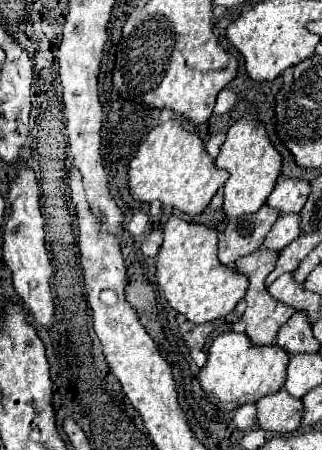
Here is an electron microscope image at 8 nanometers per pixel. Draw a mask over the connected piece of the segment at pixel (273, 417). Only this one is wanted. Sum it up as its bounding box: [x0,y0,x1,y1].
[257,389,303,433]

